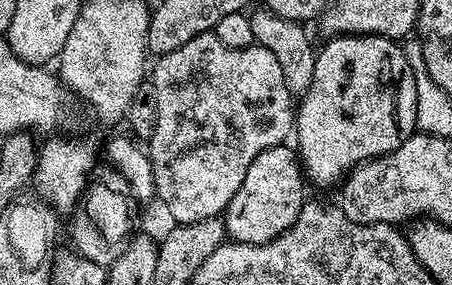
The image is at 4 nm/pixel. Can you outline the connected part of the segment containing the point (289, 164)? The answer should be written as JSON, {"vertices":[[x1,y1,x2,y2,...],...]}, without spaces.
{"vertices":[[283,143,268,147,268,151,260,151,260,155,252,159,252,167,248,167,248,175,244,175,240,191,232,195,224,214,229,240,253,245,268,243,297,223,300,211,308,200,307,182,297,152,288,146]]}

